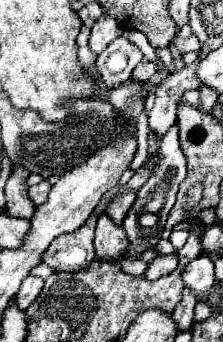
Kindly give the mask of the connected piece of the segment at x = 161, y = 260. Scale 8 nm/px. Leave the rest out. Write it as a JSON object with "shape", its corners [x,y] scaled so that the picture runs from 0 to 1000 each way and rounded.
{"shape":[[[771,743],[771,749],[700,749],[682,766],[664,766],[664,784],[637,801],[637,813],[655,813],[655,819],[709,819],[709,813],[762,801],[798,778],[798,760],[807,760],[798,743]]]}

